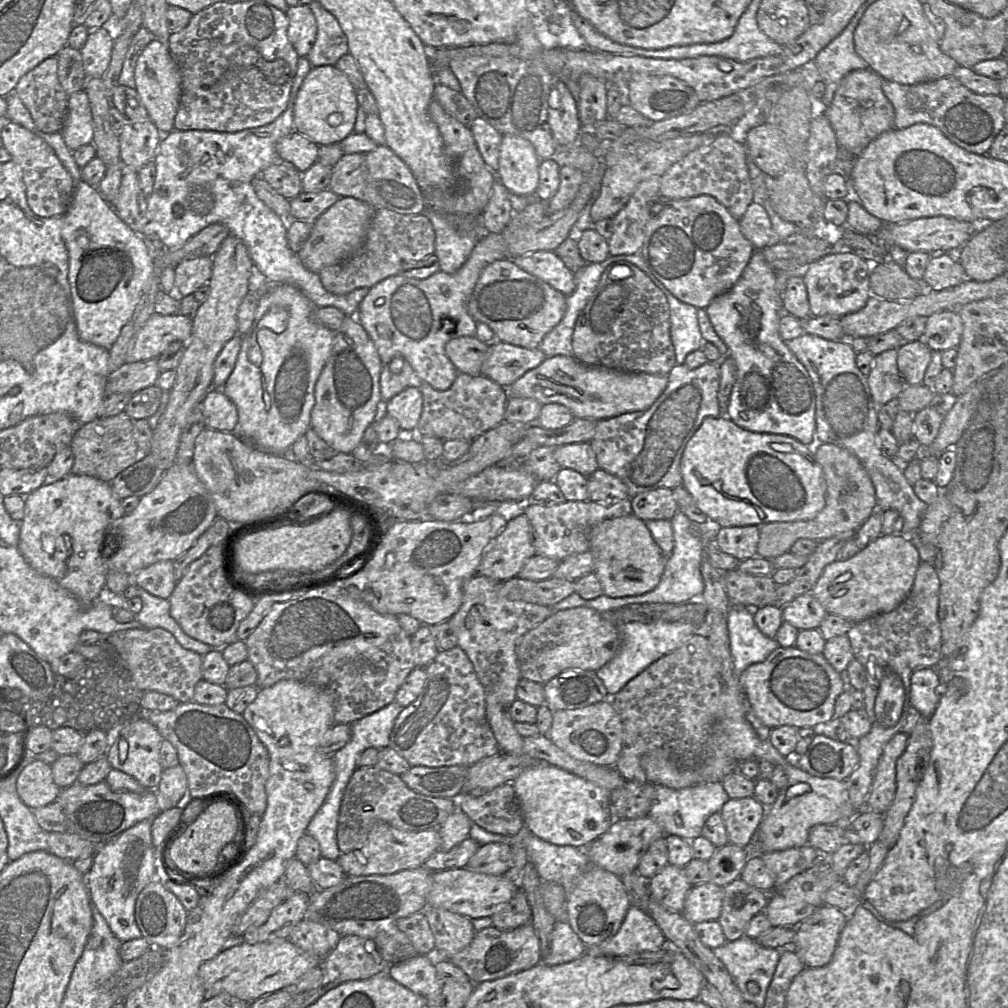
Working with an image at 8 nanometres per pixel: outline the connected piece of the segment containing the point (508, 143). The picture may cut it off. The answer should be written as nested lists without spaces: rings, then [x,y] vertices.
[[[503,135],[496,178],[510,193],[534,195],[539,185],[539,164],[533,145],[515,135]]]

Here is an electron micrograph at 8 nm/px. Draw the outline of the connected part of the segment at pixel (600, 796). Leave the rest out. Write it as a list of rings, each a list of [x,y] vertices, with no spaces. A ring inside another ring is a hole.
[[[546,761],[528,766],[512,784],[525,826],[552,844],[586,848],[606,833],[615,819],[607,790]],[[589,821],[594,821],[594,828],[588,827]]]

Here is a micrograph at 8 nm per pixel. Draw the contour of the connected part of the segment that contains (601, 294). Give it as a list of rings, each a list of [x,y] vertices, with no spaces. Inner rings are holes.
[[[621,261],[609,265],[576,320],[572,348],[574,358],[586,365],[631,373],[668,374],[676,364],[676,355],[670,337],[670,309],[665,294],[634,264]]]

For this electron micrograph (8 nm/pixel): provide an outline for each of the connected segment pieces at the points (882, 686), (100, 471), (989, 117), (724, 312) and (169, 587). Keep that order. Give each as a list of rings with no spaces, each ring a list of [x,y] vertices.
[[[920,563],[913,587],[896,609],[888,613],[871,616],[853,623],[847,635],[854,658],[864,667],[866,686],[863,689],[865,710],[871,729],[855,741],[859,763],[848,777],[848,796],[853,808],[861,811],[865,807],[874,773],[885,744],[905,724],[910,704],[910,678],[919,668],[936,668],[941,659],[941,627],[938,619],[940,581],[932,563]]]
[[[125,411],[114,416],[97,417],[81,425],[72,438],[70,448],[74,463],[70,473],[92,476],[110,483],[117,474],[150,453],[152,435],[148,418],[134,419]]]
[[[952,76],[911,85],[883,79],[881,86],[893,105],[896,129],[905,129],[917,123],[930,124],[966,151],[986,155],[996,136],[1006,126],[1006,98],[1001,95],[976,94]]]
[[[756,250],[735,285],[705,308],[737,367],[736,380],[723,415],[743,429],[789,435],[808,445],[816,429],[816,395],[807,369],[780,335],[783,294],[776,287],[776,275],[762,250]]]
[[[158,561],[139,570],[133,575],[133,582],[150,594],[168,600],[177,584],[173,561]]]

